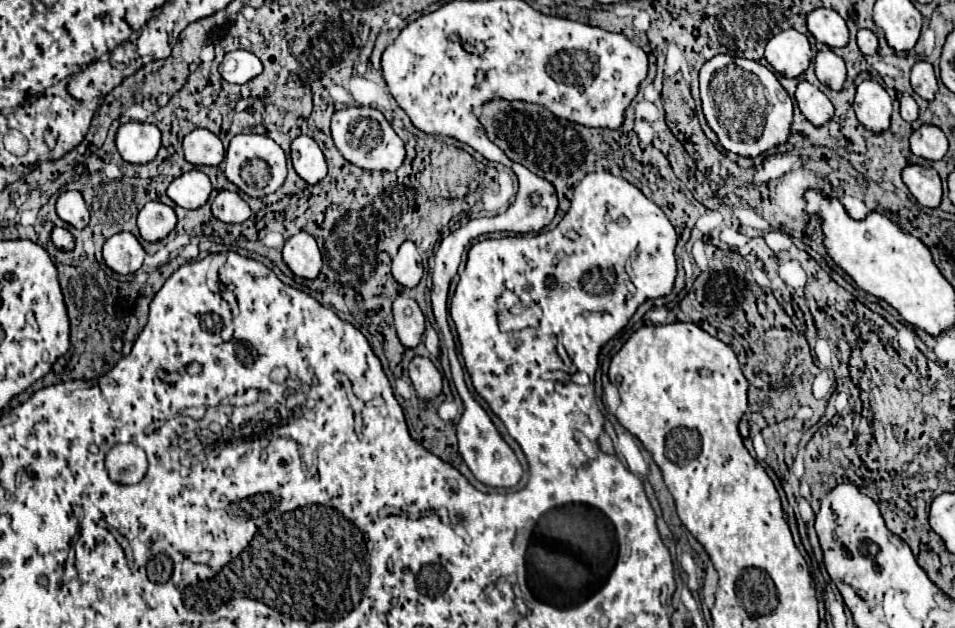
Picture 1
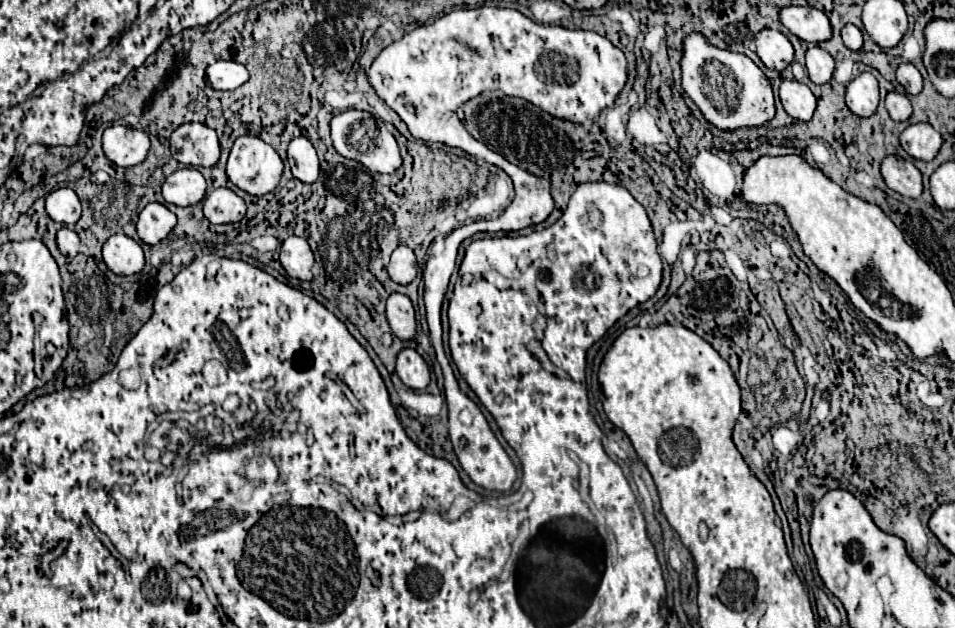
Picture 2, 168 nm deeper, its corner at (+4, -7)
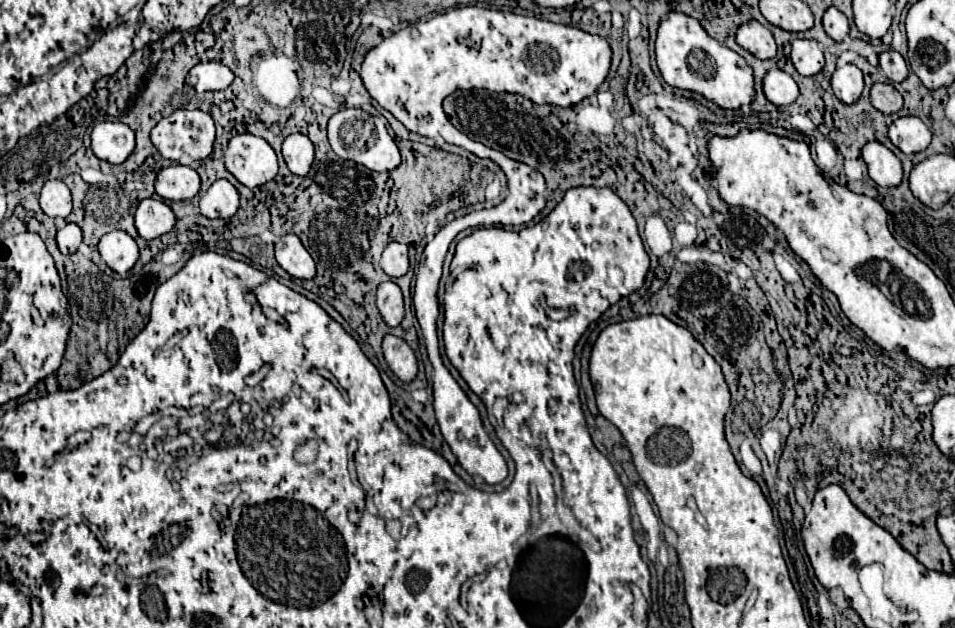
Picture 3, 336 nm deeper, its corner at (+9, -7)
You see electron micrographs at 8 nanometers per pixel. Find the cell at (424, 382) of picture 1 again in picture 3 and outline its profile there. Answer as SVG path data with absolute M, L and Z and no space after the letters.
M387 334L383 338L383 356L395 376L403 382L411 382L417 376L417 358L403 338Z

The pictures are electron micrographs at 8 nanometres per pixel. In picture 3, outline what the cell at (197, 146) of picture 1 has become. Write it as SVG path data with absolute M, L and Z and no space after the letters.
M175 110L171 116L161 118L151 128L153 146L163 158L173 160L173 162L177 162L181 156L191 156L193 160L207 158L213 150L213 140L215 140L215 124L213 124L211 114L203 110Z

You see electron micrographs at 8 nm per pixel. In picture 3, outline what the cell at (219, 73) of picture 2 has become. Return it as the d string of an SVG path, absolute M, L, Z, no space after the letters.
M203 62L189 70L187 84L191 84L197 92L207 90L223 90L233 82L233 72L219 62Z

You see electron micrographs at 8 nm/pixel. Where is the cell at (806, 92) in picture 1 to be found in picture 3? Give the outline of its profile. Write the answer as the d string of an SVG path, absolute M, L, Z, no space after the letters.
M771 68L763 76L763 92L765 92L765 98L775 106L789 106L799 96L799 88L795 80L779 68Z

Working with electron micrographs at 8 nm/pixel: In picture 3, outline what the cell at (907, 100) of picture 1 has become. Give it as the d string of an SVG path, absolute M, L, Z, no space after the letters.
M875 82L871 86L871 92L869 92L869 98L871 98L871 104L883 112L883 114L895 114L903 108L903 98L901 94L895 90L893 84L881 84L881 82Z

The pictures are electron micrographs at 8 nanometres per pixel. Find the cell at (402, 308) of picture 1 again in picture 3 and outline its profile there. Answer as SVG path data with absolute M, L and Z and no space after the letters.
M387 280L381 282L377 286L377 308L383 316L383 320L387 322L387 326L399 326L403 320L403 296L401 296L401 288Z

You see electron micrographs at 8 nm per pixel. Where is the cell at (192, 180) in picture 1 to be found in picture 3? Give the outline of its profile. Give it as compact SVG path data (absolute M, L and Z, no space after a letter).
M173 164L157 174L155 192L165 200L191 200L199 192L199 184L199 174L191 166Z

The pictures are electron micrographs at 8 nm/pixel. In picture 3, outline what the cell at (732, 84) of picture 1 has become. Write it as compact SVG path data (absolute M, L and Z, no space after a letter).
M669 12L659 22L655 40L655 60L663 80L669 86L699 92L721 108L739 110L743 104L751 104L755 96L753 70L749 68L745 58L733 52L731 48L719 44L719 40L705 32L699 20L683 12Z

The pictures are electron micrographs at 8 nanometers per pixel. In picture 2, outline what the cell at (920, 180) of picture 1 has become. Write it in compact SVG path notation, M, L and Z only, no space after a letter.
M898 156L884 158L882 176L884 176L888 188L892 188L894 192L898 192L906 198L920 198L924 192L920 170L904 158L898 158Z

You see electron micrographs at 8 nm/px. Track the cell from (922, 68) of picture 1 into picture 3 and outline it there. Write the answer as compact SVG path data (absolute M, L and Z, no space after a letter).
M885 50L879 54L879 66L891 82L903 82L907 78L907 62L895 50Z

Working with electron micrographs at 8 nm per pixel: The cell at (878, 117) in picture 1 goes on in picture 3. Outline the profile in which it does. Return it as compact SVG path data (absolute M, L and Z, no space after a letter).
M845 64L833 72L831 86L841 102L853 104L863 92L863 74L855 64Z

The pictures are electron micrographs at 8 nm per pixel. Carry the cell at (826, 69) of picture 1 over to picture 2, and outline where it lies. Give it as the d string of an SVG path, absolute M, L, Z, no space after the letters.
M810 46L806 52L806 68L814 84L826 84L832 80L834 58L820 46Z

